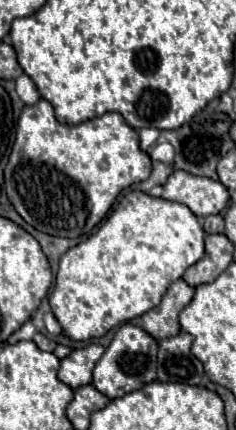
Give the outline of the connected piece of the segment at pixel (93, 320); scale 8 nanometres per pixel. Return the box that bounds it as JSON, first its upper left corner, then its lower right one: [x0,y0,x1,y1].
[50,191,204,341]

